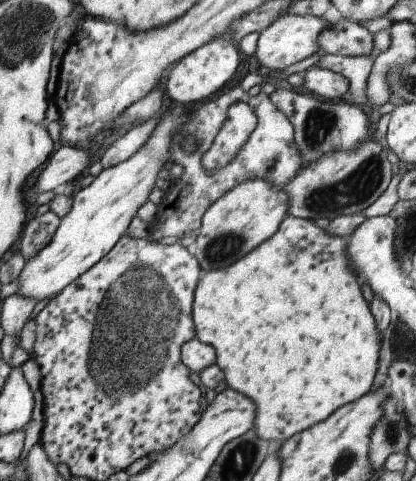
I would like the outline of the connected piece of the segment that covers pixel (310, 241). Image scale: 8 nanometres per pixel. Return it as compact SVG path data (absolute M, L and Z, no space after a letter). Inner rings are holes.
M286 215L279 228L253 250L245 253L239 260L229 264L227 268L201 271L193 293L191 318L195 328L195 338L199 342L213 346L215 364L222 370L225 387L241 392L255 404L255 420L252 428L257 438L274 444L281 444L290 436L301 432L321 420L325 420L339 406L357 400L359 396L371 390L373 376L377 370L380 340L382 335L375 328L375 320L369 305L359 290L360 283L357 274L349 266L347 256L347 237L329 235L324 229L315 226L311 220Z

